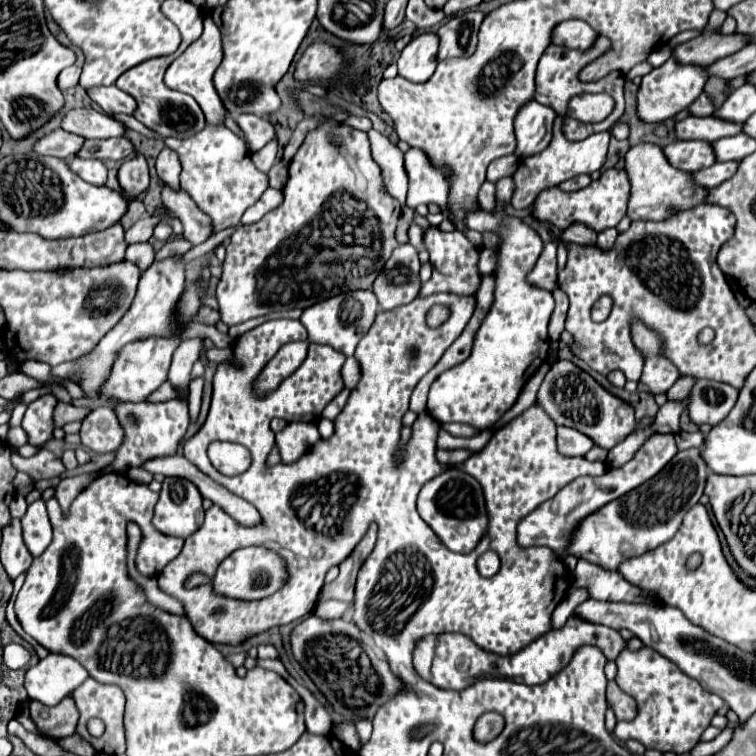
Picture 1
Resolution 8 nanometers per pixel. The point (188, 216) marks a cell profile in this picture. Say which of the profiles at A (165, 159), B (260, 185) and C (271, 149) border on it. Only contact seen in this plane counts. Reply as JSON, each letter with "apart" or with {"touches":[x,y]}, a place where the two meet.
{"A":{"touches":[170,187]},"B":{"touches":[198,207]},"C":"apart"}

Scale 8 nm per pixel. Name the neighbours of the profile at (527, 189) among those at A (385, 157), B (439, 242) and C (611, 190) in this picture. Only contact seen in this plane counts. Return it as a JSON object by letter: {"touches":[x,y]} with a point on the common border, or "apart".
{"A":"apart","B":"apart","C":{"touches":[543,190]}}

